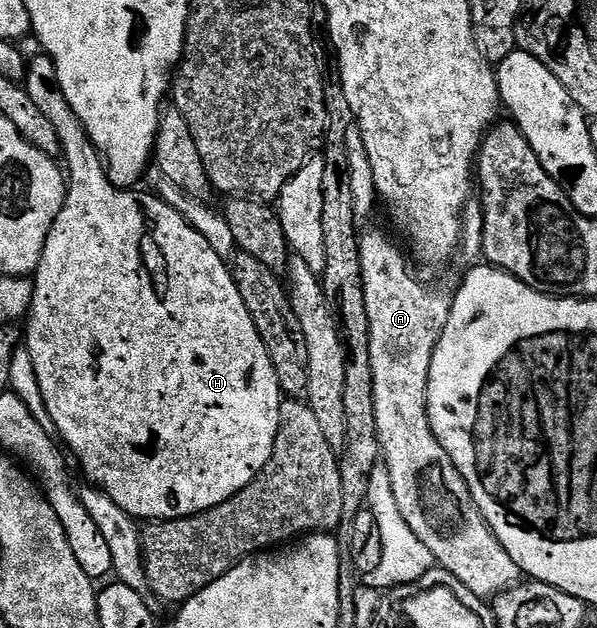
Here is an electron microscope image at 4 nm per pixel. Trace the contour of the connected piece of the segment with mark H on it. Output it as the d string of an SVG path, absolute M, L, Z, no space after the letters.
M45 54L37 55L29 57L24 87L28 98L36 102L44 118L56 126L62 147L60 160L68 173L64 206L60 214L56 214L56 222L52 222L38 269L32 274L34 293L24 320L24 352L32 358L38 383L37 395L42 395L42 404L54 423L53 431L58 436L62 435L61 443L66 448L70 447L75 458L82 463L82 472L90 479L87 481L108 494L108 498L112 498L112 502L116 502L116 506L120 506L120 510L124 510L135 521L179 520L212 510L212 506L220 506L220 502L228 502L228 498L244 490L244 486L248 486L248 482L252 482L252 478L256 478L256 474L260 474L260 470L264 470L272 458L280 426L280 406L284 399L282 387L276 378L276 366L272 366L272 358L268 358L260 330L256 330L256 322L252 322L252 314L248 314L248 306L244 306L244 298L240 298L240 290L236 290L236 282L227 261L222 260L220 254L212 250L212 246L208 246L197 230L188 226L186 219L175 208L165 204L161 196L127 190L110 181L110 173L100 155L99 145L91 140L84 130L84 122L80 122L76 110L68 106L64 90L60 90L54 60Z

